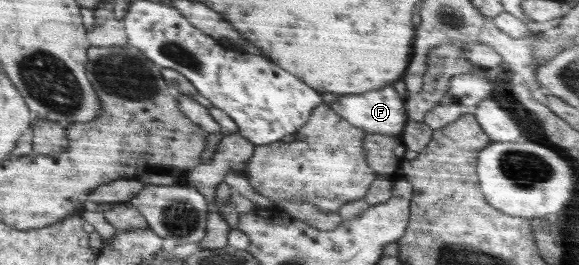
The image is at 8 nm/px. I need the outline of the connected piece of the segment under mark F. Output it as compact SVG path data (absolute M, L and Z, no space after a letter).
M394 86L358 96L339 96L331 109L366 133L399 136L407 124L405 101Z

